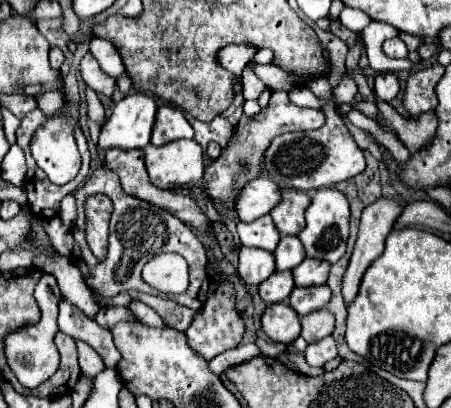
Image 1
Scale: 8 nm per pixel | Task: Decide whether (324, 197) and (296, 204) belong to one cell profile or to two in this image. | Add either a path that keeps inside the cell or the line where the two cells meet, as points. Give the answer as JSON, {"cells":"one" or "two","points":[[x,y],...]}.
{"cells":"two","points":[[298,236],[299,232],[301,232],[301,230],[306,226],[305,212],[307,211],[309,204],[311,203],[311,195]]}

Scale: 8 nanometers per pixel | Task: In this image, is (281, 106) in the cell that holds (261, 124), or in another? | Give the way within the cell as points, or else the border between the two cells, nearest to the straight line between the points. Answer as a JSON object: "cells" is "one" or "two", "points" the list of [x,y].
{"cells":"one","points":[[277,120]]}

